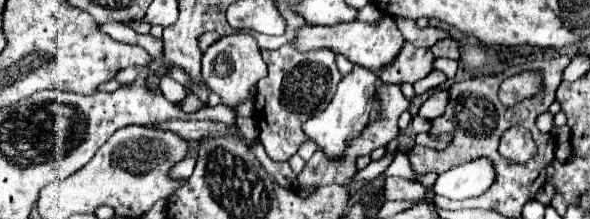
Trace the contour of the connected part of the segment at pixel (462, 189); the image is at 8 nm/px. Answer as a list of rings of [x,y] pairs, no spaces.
[[[478,157],[442,173],[434,183],[434,193],[448,199],[470,199],[480,197],[494,181],[494,163],[488,157]]]

